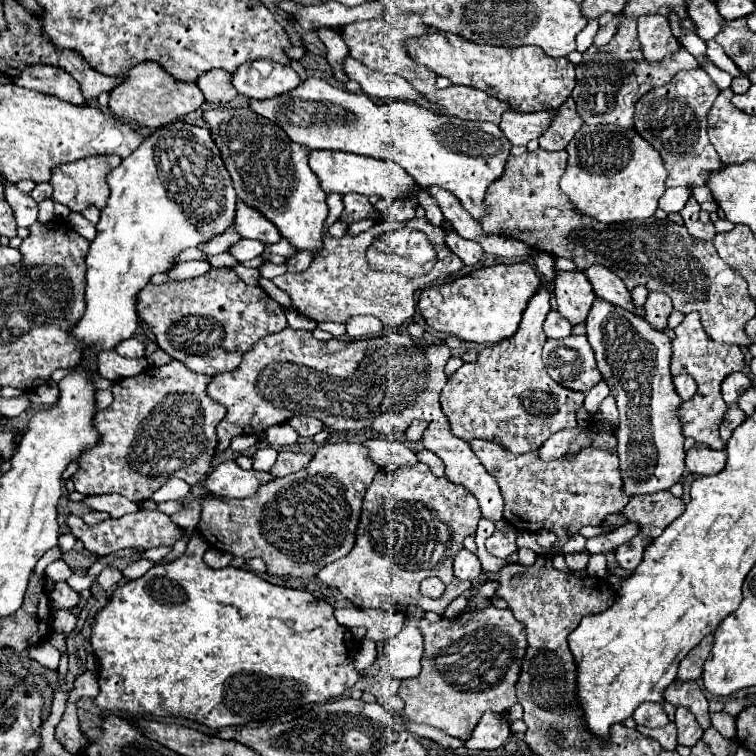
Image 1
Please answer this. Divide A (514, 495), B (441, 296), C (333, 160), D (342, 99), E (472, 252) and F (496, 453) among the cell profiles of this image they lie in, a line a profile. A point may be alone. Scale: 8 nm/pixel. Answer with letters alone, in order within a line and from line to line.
A F
B
C
D
E

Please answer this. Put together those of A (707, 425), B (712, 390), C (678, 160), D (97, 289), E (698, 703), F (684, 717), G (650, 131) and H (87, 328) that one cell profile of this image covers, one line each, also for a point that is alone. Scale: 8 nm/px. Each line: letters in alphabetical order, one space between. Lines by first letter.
A B
C G
D H
E
F

